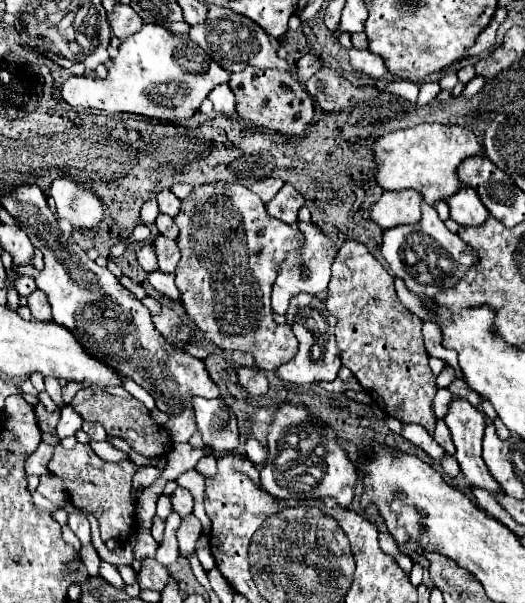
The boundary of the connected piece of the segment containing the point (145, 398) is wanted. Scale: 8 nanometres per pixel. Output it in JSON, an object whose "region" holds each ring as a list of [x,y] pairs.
{"region":[[[131,378],[123,380],[123,390],[127,390],[127,392],[129,392],[135,400],[139,400],[145,408],[149,408],[149,410],[155,408],[155,398],[153,398],[145,388],[141,388],[139,384],[135,384]]]}

